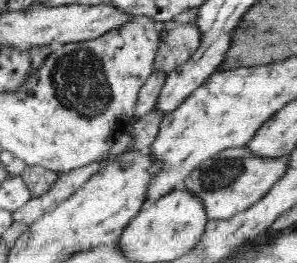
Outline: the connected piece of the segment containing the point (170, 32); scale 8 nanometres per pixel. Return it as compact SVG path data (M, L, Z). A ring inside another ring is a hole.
M176 21L162 22L165 34L159 38L156 50L154 72L169 74L182 66L199 48L201 33L193 24Z

